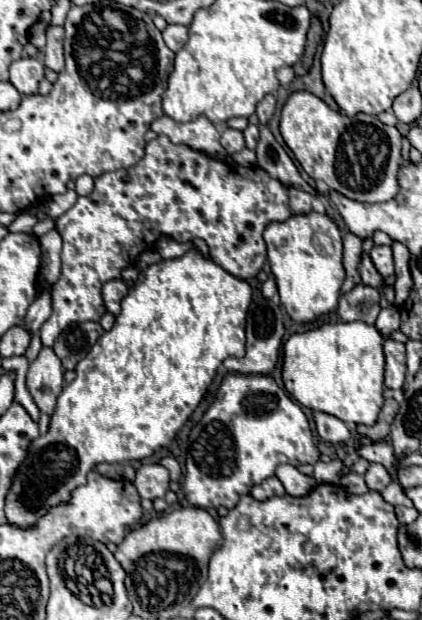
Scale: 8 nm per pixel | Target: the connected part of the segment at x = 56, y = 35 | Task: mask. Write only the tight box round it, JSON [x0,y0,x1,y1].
[43,27,63,71]

